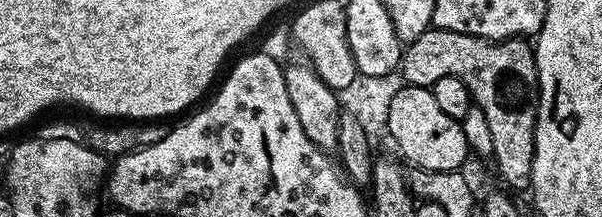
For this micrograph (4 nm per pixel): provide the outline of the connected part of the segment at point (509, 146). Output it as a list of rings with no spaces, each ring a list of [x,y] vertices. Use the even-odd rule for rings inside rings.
[[[429,28],[421,39],[413,39],[403,50],[401,74],[408,85],[430,86],[437,79],[445,79],[445,75],[453,75],[469,87],[474,105],[485,111],[485,119],[489,123],[489,131],[493,134],[493,151],[491,157],[495,161],[495,169],[499,177],[508,185],[506,188],[530,190],[533,175],[533,151],[535,150],[535,120],[539,106],[539,76],[535,62],[534,48],[526,40],[486,41],[473,35],[465,35],[457,31]]]

